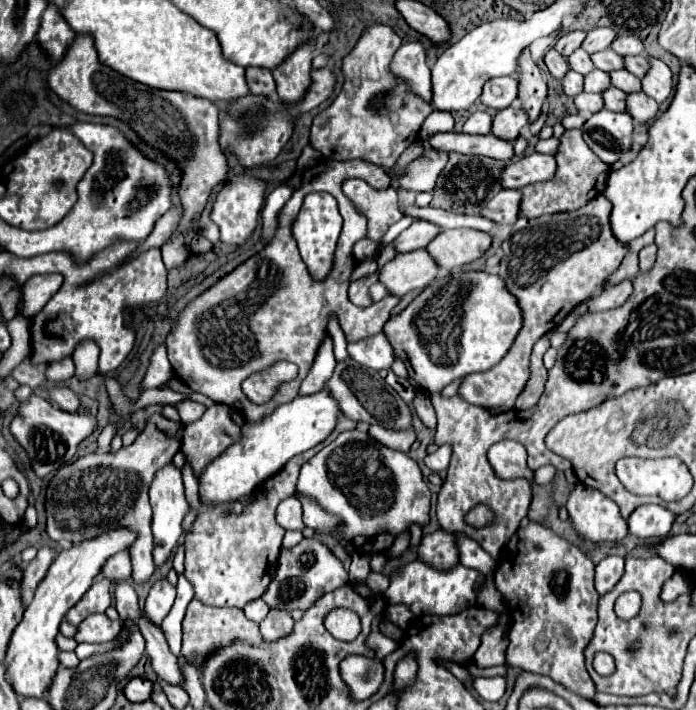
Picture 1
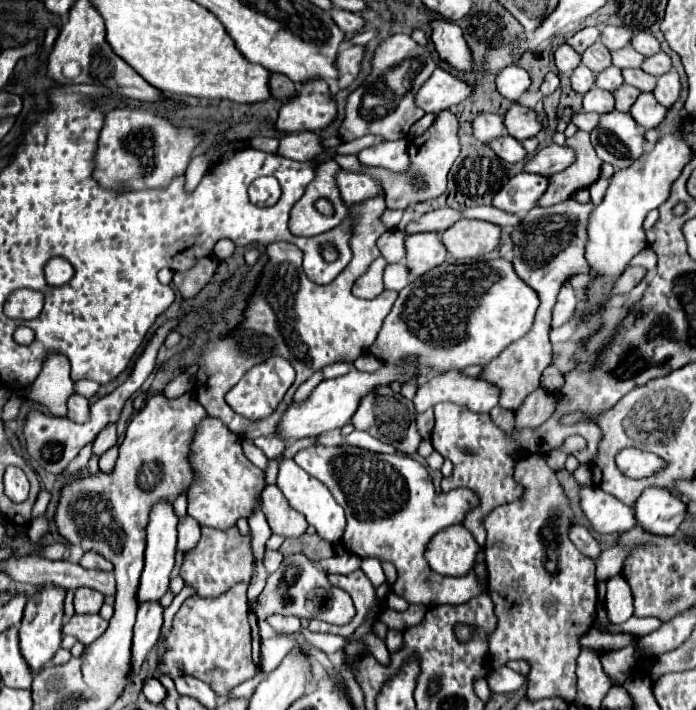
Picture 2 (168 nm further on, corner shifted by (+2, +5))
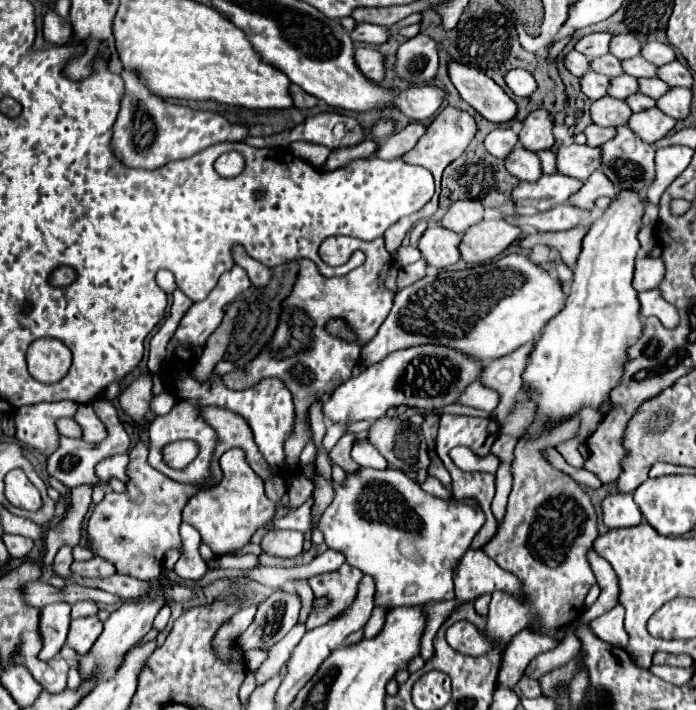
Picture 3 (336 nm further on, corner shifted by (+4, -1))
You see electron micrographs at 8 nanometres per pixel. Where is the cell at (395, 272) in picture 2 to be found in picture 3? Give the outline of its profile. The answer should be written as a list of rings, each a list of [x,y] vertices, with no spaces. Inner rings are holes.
[[[423,258],[419,262],[415,262],[415,264],[409,264],[409,266],[401,268],[399,278],[397,278],[399,290],[405,288],[405,286],[411,286],[413,282],[417,282],[421,278],[425,278],[425,274],[427,274],[427,262]]]

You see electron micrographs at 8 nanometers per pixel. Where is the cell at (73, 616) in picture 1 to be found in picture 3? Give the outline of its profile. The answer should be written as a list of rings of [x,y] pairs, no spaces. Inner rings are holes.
[[[91,600],[87,602],[77,602],[73,604],[73,610],[71,610],[71,618],[81,618],[81,616],[93,616],[97,614],[97,604],[93,604]]]

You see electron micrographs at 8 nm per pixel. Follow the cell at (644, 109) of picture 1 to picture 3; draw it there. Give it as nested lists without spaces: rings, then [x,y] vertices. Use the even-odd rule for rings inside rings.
[[[649,108],[645,112],[633,114],[629,120],[629,128],[645,142],[653,144],[661,138],[665,138],[673,128],[675,128],[675,120],[665,116],[659,108]]]

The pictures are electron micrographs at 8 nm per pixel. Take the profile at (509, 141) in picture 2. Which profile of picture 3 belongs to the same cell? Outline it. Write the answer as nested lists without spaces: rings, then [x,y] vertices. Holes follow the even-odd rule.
[[[517,146],[511,154],[509,160],[505,160],[507,170],[519,178],[519,180],[527,180],[527,182],[535,182],[541,178],[543,170],[541,170],[541,160],[535,152],[525,150],[521,146]]]

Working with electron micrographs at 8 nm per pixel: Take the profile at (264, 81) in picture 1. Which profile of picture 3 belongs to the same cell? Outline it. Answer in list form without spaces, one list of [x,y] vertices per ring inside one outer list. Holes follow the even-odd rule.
[[[295,84],[291,86],[291,96],[293,96],[297,108],[313,108],[313,106],[319,104],[317,98],[313,98],[311,94],[307,94],[303,88],[299,88],[299,86],[295,86]]]

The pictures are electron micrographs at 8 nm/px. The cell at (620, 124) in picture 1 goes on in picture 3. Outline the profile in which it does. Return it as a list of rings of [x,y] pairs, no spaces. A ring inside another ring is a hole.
[[[627,126],[617,128],[617,136],[609,140],[609,144],[601,146],[601,170],[603,174],[613,182],[615,188],[627,188],[627,190],[639,190],[643,194],[655,180],[655,148],[647,142],[643,142],[639,136],[635,136]]]

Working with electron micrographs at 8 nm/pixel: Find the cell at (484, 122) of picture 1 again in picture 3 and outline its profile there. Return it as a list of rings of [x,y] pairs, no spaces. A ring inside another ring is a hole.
[[[497,128],[489,132],[489,136],[485,138],[485,148],[489,150],[489,154],[503,158],[503,160],[511,154],[511,150],[517,144],[519,144],[519,136],[511,128]]]

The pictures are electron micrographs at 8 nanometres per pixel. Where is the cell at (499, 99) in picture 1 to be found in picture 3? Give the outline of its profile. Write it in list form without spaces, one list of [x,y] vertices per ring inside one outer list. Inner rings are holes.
[[[523,68],[509,70],[505,76],[505,82],[517,96],[531,96],[537,90],[537,82],[535,82],[533,74]]]

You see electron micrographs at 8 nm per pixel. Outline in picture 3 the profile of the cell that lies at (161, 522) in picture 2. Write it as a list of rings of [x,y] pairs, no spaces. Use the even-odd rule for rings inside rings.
[[[143,596],[141,602],[121,604],[115,612],[111,612],[109,620],[105,622],[103,634],[97,638],[97,642],[93,644],[93,648],[77,660],[77,670],[81,674],[81,680],[95,680],[95,682],[111,680],[113,674],[121,668],[127,652],[151,630],[153,618],[161,610],[161,606],[163,606],[161,598],[155,598],[155,600],[149,598],[149,600],[145,600],[145,596]]]

